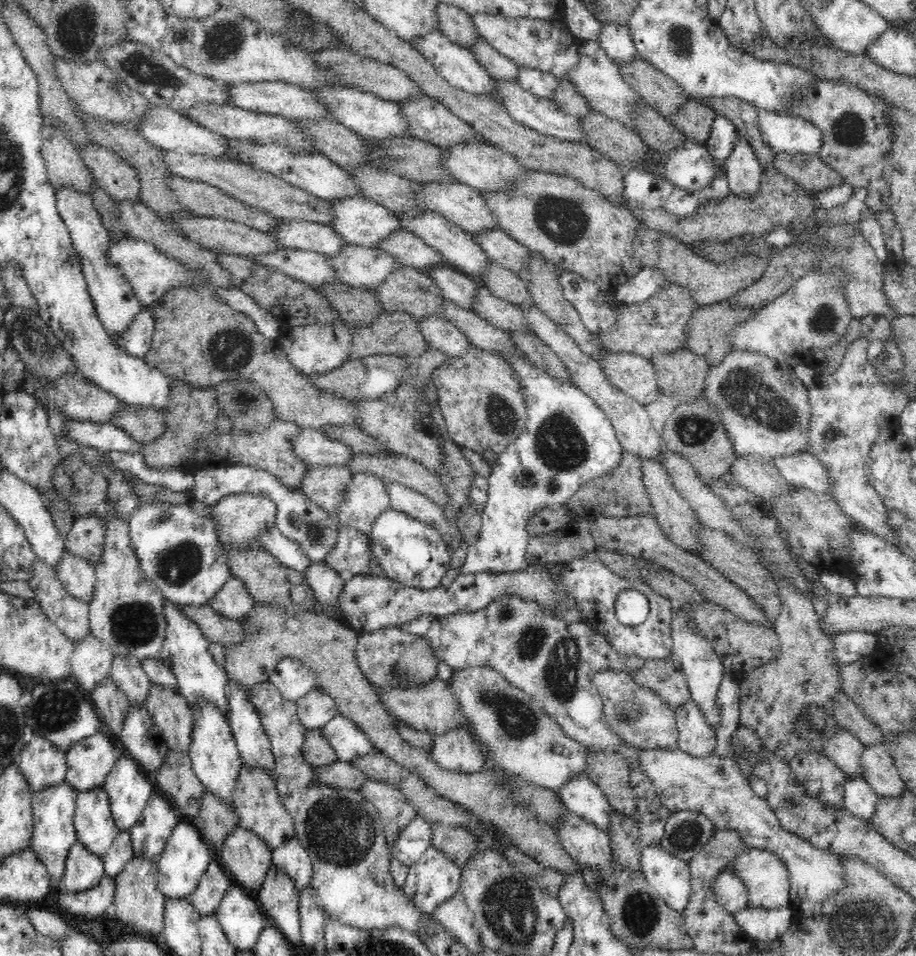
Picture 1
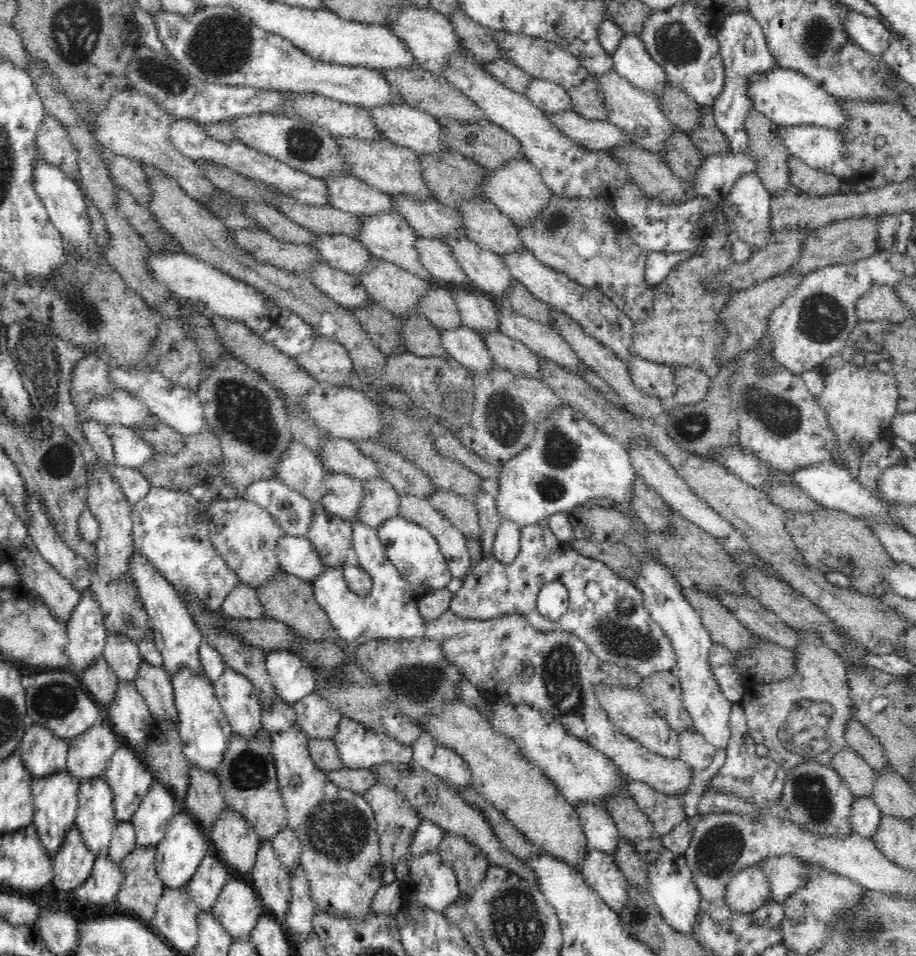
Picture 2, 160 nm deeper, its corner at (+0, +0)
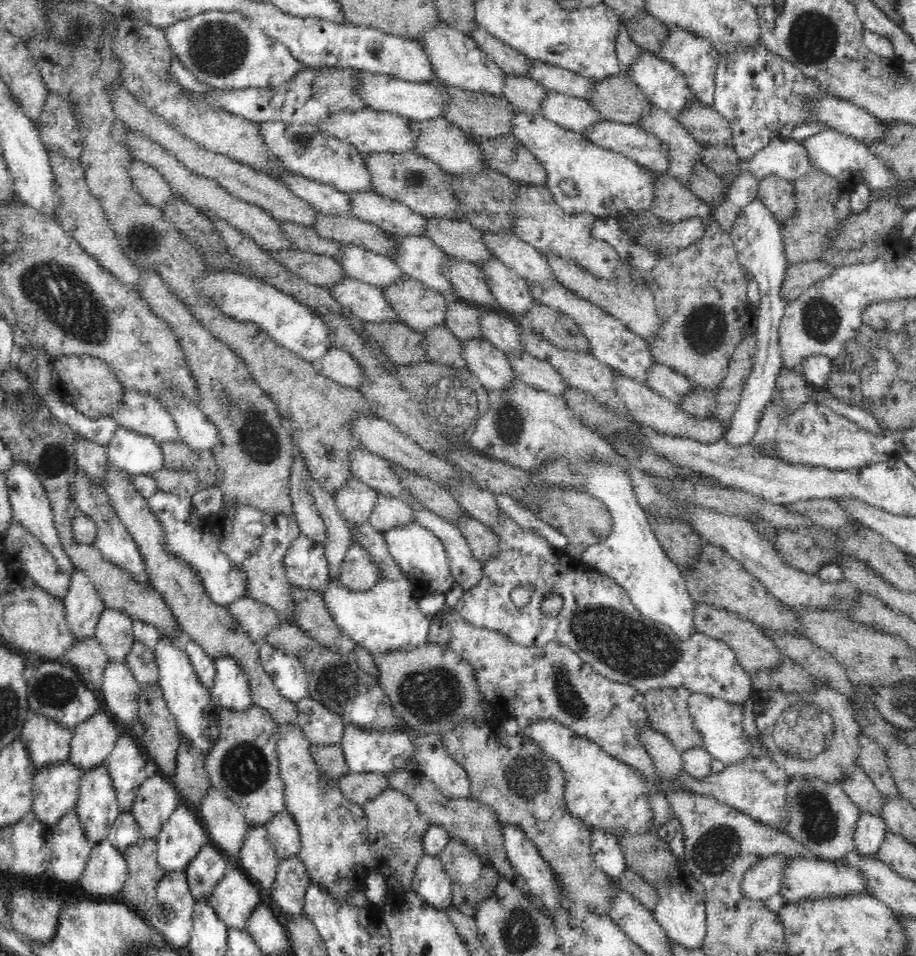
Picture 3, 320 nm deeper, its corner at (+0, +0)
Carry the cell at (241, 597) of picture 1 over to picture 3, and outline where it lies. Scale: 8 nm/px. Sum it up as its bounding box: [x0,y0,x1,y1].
[227,596,280,644]

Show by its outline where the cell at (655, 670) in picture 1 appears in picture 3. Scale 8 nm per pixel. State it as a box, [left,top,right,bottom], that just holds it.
[644,689,705,754]

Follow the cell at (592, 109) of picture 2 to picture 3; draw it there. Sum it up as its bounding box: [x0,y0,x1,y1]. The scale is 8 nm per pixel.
[586,71,652,125]

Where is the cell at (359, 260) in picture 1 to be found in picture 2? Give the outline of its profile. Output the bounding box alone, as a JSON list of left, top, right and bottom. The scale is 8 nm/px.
[358,256,432,317]

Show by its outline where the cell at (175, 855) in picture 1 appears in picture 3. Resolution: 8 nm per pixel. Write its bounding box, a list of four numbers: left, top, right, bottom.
[156,799,211,872]

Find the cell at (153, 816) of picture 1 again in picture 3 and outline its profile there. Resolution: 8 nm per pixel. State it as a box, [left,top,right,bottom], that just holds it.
[131,772,180,839]

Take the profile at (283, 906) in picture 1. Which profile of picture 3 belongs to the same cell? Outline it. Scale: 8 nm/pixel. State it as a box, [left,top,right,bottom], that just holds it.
[239,825,280,892]

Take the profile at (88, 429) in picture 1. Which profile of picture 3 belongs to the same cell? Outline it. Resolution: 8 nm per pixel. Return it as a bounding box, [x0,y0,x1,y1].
[107,427,165,476]

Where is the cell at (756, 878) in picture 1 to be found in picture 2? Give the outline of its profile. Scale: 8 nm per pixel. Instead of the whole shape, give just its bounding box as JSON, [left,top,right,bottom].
[756,854,808,903]

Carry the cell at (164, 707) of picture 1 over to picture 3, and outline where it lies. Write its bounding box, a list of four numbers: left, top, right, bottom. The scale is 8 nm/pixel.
[124,642,160,688]

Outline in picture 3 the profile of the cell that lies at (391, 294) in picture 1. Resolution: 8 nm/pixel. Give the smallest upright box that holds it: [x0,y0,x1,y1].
[444,299,482,342]

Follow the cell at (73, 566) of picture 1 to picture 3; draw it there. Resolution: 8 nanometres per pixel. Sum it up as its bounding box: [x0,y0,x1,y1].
[5,461,76,575]

